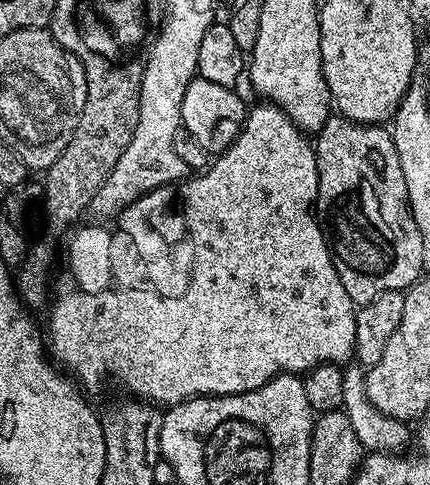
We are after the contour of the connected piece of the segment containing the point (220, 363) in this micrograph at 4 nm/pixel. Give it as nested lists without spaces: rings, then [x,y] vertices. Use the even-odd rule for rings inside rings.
[[[260,101],[257,104],[257,107],[253,111],[251,108],[245,114],[244,124],[238,133],[238,137],[225,151],[219,152],[209,162],[207,167],[203,168],[199,173],[193,174],[191,177],[182,179],[177,183],[168,183],[164,187],[147,191],[141,199],[136,199],[129,207],[124,208],[119,215],[115,216],[114,223],[116,223],[116,228],[109,235],[104,227],[82,227],[83,225],[77,226],[71,232],[70,238],[72,237],[72,240],[68,243],[68,267],[72,270],[72,275],[76,278],[80,291],[72,291],[68,296],[60,295],[57,299],[55,296],[54,302],[50,307],[52,316],[48,319],[48,331],[46,327],[46,351],[85,392],[91,393],[91,391],[98,390],[103,385],[104,378],[109,375],[110,378],[117,379],[132,394],[129,396],[135,397],[137,400],[147,401],[153,405],[175,405],[177,403],[184,403],[197,395],[237,395],[238,393],[246,393],[247,391],[253,391],[262,385],[266,385],[266,381],[270,381],[276,375],[303,373],[311,369],[311,367],[317,367],[319,363],[338,363],[344,365],[353,358],[356,350],[356,312],[358,307],[357,304],[353,303],[350,293],[346,293],[346,288],[342,286],[342,277],[338,277],[338,269],[334,269],[332,250],[328,247],[324,228],[319,218],[314,214],[314,204],[316,202],[316,194],[318,193],[318,165],[316,164],[316,149],[313,140],[305,132],[301,131],[292,122],[292,118],[279,106],[269,101]]]

